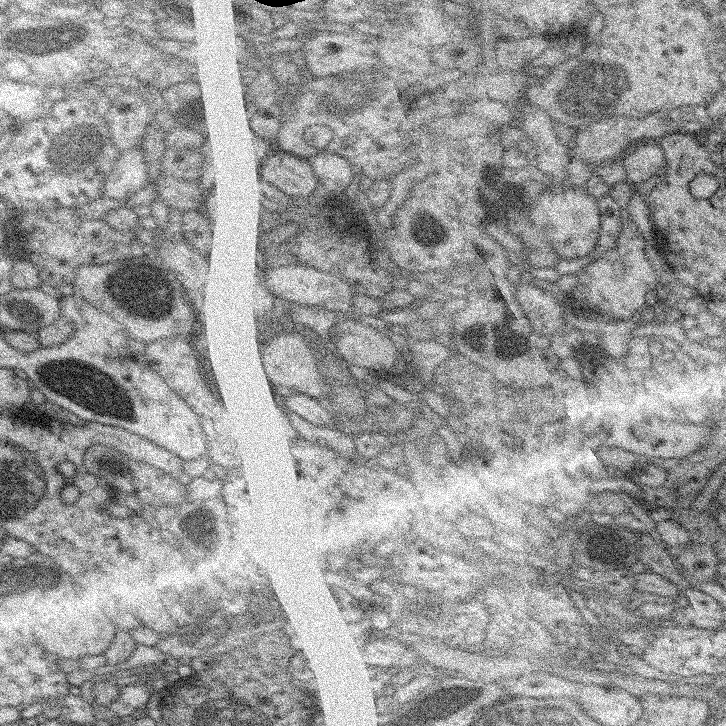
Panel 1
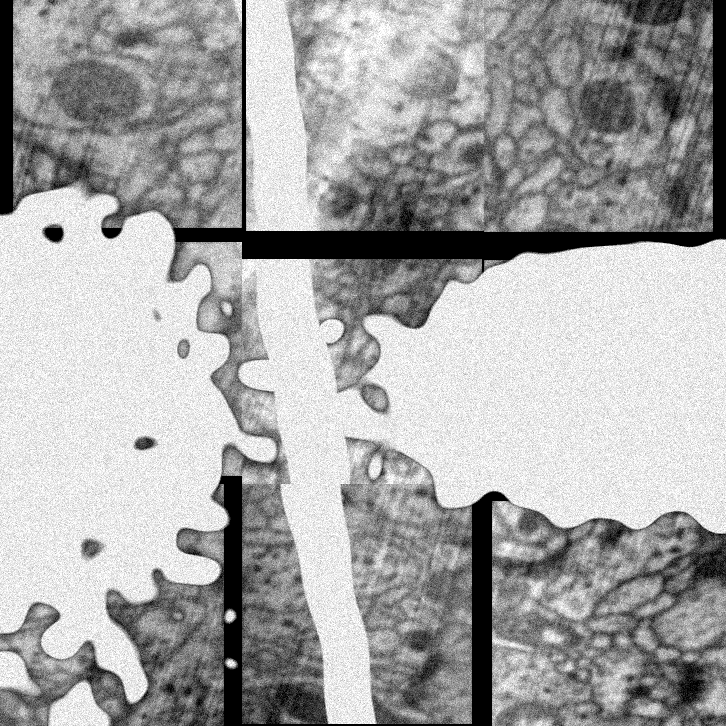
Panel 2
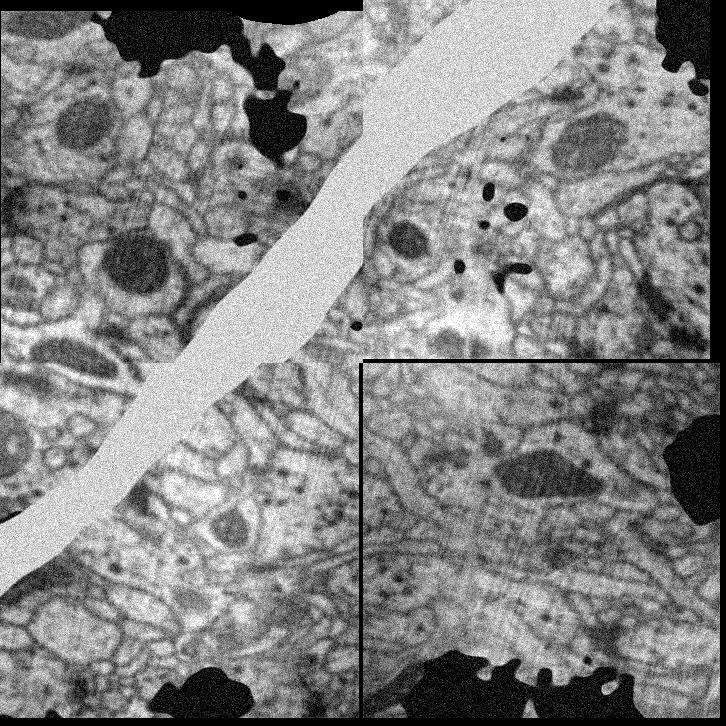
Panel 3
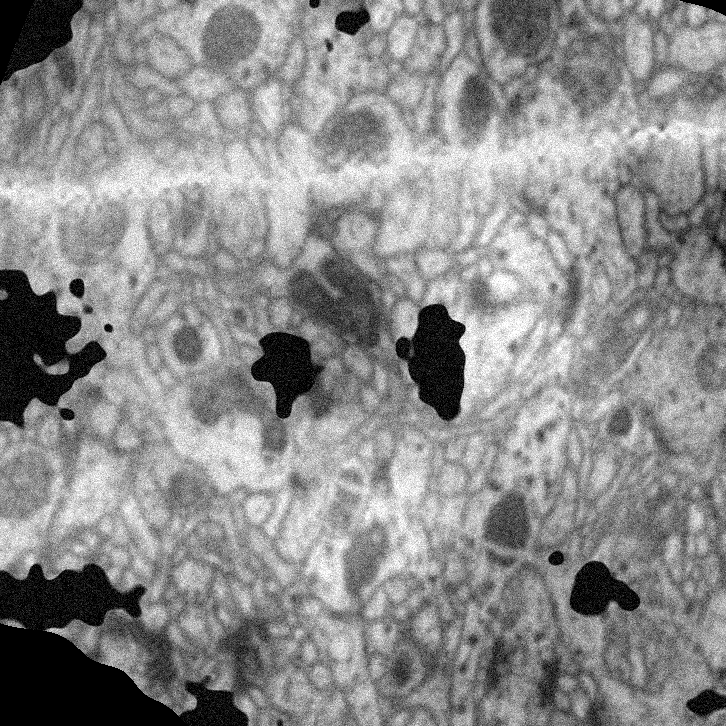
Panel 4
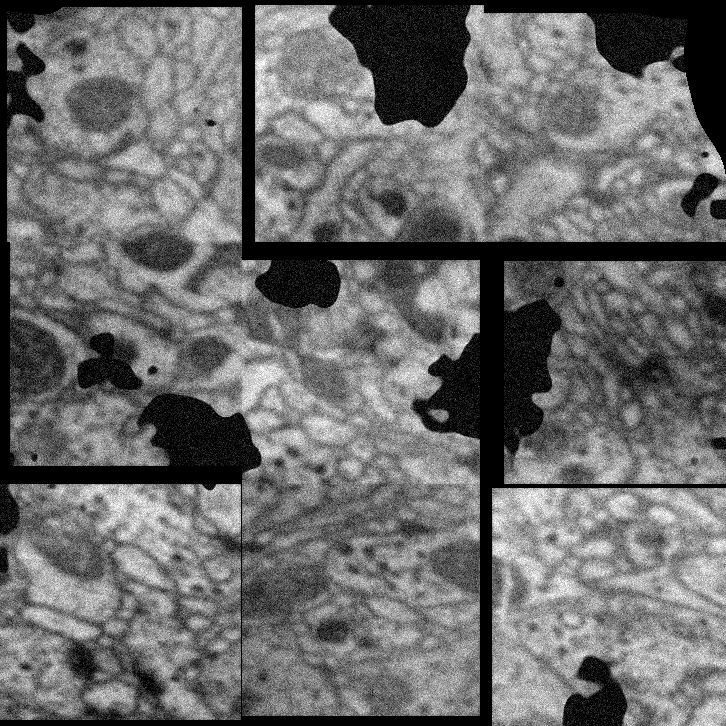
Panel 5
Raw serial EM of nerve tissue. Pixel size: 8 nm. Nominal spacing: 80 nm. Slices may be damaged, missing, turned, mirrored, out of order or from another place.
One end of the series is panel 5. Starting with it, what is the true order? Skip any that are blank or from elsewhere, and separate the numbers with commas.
5, 4, 2, 3, 1

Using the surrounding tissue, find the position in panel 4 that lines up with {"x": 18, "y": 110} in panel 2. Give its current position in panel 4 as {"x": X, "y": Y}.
{"x": 14, "y": 560}

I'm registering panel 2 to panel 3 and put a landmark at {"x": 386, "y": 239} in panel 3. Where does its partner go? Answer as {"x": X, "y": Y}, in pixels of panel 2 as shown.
{"x": 356, "y": 198}

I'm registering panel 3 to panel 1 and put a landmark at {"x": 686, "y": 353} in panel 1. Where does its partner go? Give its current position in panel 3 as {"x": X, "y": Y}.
{"x": 689, "y": 399}

